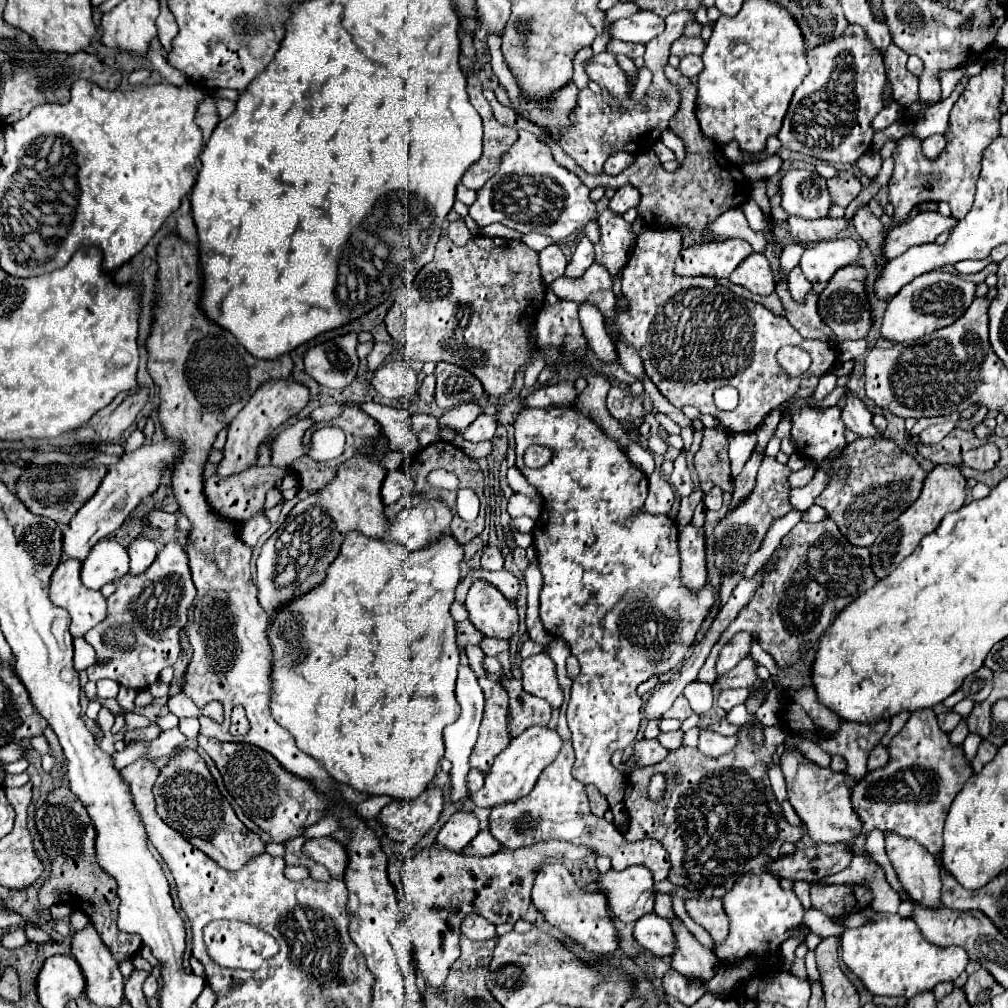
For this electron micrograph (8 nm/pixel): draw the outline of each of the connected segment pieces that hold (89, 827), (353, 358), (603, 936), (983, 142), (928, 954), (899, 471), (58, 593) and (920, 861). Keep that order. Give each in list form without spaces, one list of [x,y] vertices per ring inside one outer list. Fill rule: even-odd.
[[[67,786],[53,790],[47,800],[37,810],[37,828],[43,836],[47,854],[51,858],[51,876],[39,890],[39,902],[43,908],[53,904],[67,904],[85,912],[95,930],[99,932],[105,946],[117,960],[131,958],[141,948],[141,938],[135,934],[125,934],[117,928],[117,884],[97,868],[97,858],[93,852],[93,824],[89,824],[89,814]]]
[[[355,332],[317,344],[309,348],[305,354],[305,372],[321,386],[343,390],[355,380],[359,368],[355,348],[357,348]]]
[[[549,862],[545,864],[545,868],[541,868],[533,884],[531,904],[537,908],[537,912],[545,916],[549,924],[559,928],[563,934],[567,934],[587,952],[593,952],[603,958],[611,958],[619,948],[621,934],[617,932],[611,920],[611,914],[605,904],[605,896],[601,896],[599,892],[587,892],[581,886],[577,886],[573,874],[561,862]]]
[[[999,54],[993,64],[985,66],[981,74],[973,76],[967,82],[967,88],[963,96],[957,100],[957,104],[951,110],[951,122],[949,122],[949,132],[947,132],[947,146],[941,152],[937,160],[929,160],[921,152],[921,140],[915,136],[905,136],[897,140],[897,148],[893,152],[895,158],[895,170],[889,180],[889,202],[895,206],[893,212],[893,224],[883,226],[885,230],[891,230],[897,224],[903,224],[907,216],[911,214],[913,206],[921,202],[947,202],[951,206],[951,216],[955,220],[961,220],[967,216],[973,204],[975,196],[975,182],[979,178],[979,168],[981,168],[981,156],[983,150],[999,136],[999,102],[1003,94],[1003,60],[1005,56]],[[987,82],[997,82],[997,90],[987,84]]]
[[[869,908],[867,914],[875,920],[861,928],[845,930],[841,936],[841,956],[845,966],[871,994],[903,996],[909,1000],[931,990],[939,982],[953,982],[965,970],[969,958],[963,948],[939,948],[927,942],[917,924],[909,918],[901,918],[897,914],[877,914]]]
[[[861,438],[851,442],[843,450],[839,460],[835,460],[833,468],[829,468],[829,474],[833,478],[817,496],[815,504],[827,510],[827,516],[839,526],[841,534],[855,546],[871,546],[881,528],[897,520],[897,516],[903,514],[919,498],[923,480],[927,476],[927,472],[917,464],[917,460],[909,456],[905,450],[901,450],[889,438]],[[841,468],[847,470],[847,476],[843,480],[835,478],[835,472]],[[851,476],[865,478],[851,480]]]
[[[63,560],[51,576],[49,598],[55,606],[65,608],[71,616],[69,632],[73,638],[85,636],[87,630],[105,620],[107,600],[99,590],[89,590],[81,584],[81,564],[77,560]]]
[[[889,836],[887,854],[909,898],[923,908],[941,908],[941,870],[935,856],[929,856],[929,852],[925,852],[919,844],[913,844],[913,840],[897,840],[897,836]]]

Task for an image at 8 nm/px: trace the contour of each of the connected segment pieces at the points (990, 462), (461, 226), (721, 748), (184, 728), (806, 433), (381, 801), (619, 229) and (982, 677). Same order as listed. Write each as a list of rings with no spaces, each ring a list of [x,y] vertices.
[[[986,443],[972,449],[962,456],[963,464],[974,467],[976,470],[989,471],[993,469],[1000,459],[1000,452],[994,443]]]
[[[461,218],[449,224],[449,230],[447,230],[447,234],[449,234],[449,238],[451,238],[451,240],[453,240],[457,246],[465,244],[465,242],[471,238],[471,232],[469,232],[469,228],[465,226],[465,222],[463,222]]]
[[[705,728],[699,730],[699,742],[697,742],[697,748],[699,752],[707,752],[711,758],[719,758],[723,754],[727,754],[731,748],[735,748],[737,744],[737,736],[721,736],[717,732],[709,732],[705,736]]]
[[[181,718],[179,720],[179,730],[189,738],[195,740],[199,736],[199,720],[197,718]]]
[[[801,406],[793,410],[793,440],[799,446],[801,456],[813,462],[825,462],[829,452],[845,448],[845,424],[841,420],[841,408],[809,408]]]
[[[373,796],[373,798],[367,798],[365,802],[361,802],[359,806],[355,806],[355,812],[359,812],[361,818],[373,818],[389,802],[391,802],[391,798],[387,798],[387,796],[385,798],[383,796]]]
[[[603,210],[597,218],[599,222],[599,244],[597,244],[595,262],[605,266],[615,278],[629,260],[629,254],[635,246],[635,232],[631,224],[627,224],[621,216],[613,216],[613,212]]]
[[[983,666],[973,676],[965,678],[965,684],[961,686],[961,690],[965,692],[965,698],[969,698],[973,702],[987,700],[987,696],[993,690],[993,670],[989,670],[989,668]]]

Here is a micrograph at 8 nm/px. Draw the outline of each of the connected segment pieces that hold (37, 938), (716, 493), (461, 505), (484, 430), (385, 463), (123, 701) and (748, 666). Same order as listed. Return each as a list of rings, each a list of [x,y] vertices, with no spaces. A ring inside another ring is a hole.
[[[27,926],[27,936],[33,940],[33,942],[39,942],[39,944],[45,944],[45,942],[53,942],[55,938],[51,934],[47,934],[45,930],[41,928],[35,928],[35,926]]]
[[[715,486],[711,492],[709,492],[709,500],[705,500],[705,506],[707,510],[719,510],[723,506],[723,500],[721,500],[721,488]]]
[[[459,489],[457,492],[457,510],[459,516],[465,521],[474,521],[480,509],[477,494],[471,489]]]
[[[481,414],[469,424],[469,428],[465,430],[463,436],[469,442],[485,442],[495,436],[495,430],[497,430],[497,418]]]
[[[389,452],[389,454],[385,454],[385,458],[381,460],[381,466],[383,466],[387,472],[391,472],[391,470],[397,470],[397,468],[401,466],[401,462],[403,462],[403,454],[401,454],[401,452]]]
[[[121,688],[121,690],[119,690],[117,702],[121,704],[121,708],[123,708],[125,712],[131,712],[131,710],[135,708],[135,704],[133,704],[133,702],[135,702],[135,694],[137,694],[137,692],[133,692],[131,688]]]
[[[743,658],[729,674],[717,680],[719,688],[747,688],[751,690],[757,682],[757,668],[751,658]]]

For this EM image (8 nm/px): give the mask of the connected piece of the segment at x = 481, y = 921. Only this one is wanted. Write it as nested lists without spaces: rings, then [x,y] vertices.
[[[467,916],[461,924],[461,932],[471,940],[487,940],[495,936],[495,926],[483,916]]]

